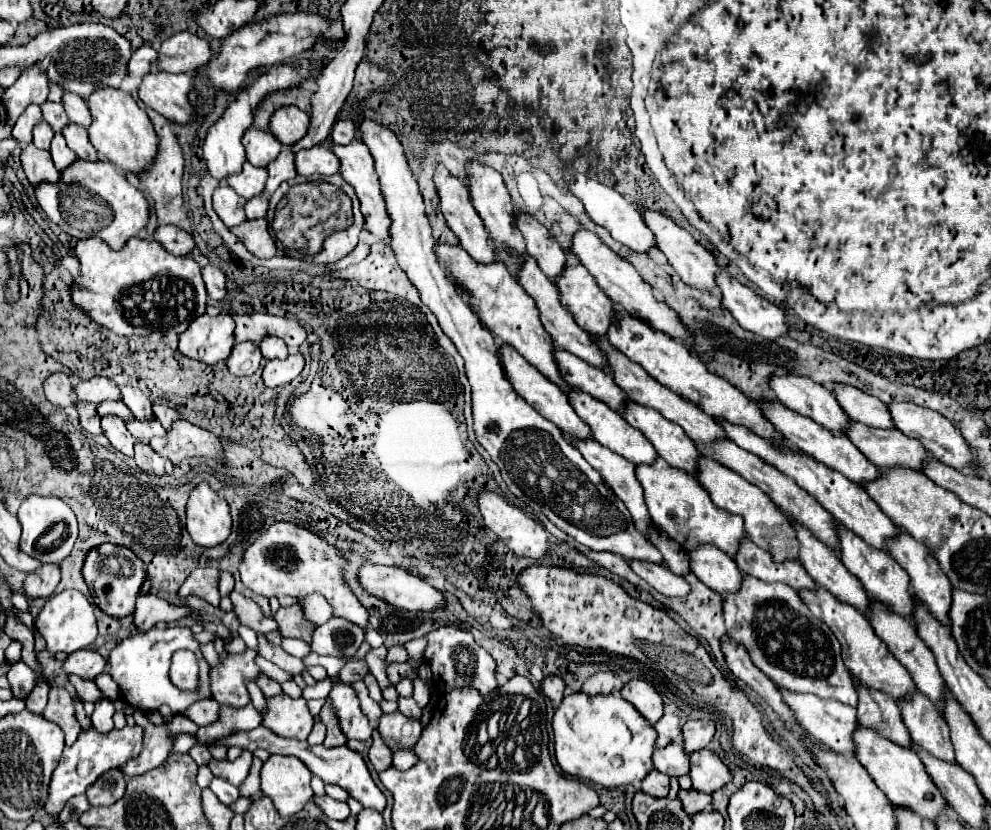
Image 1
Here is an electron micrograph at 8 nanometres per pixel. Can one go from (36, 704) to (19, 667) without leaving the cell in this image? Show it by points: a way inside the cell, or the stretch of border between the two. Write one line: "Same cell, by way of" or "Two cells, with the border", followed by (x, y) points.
Two cells, with the border (26, 700), (28, 699), (28, 696), (33, 692), (33, 689), (37, 686), (37, 683), (39, 683), (39, 681), (41, 680), (46, 680)

